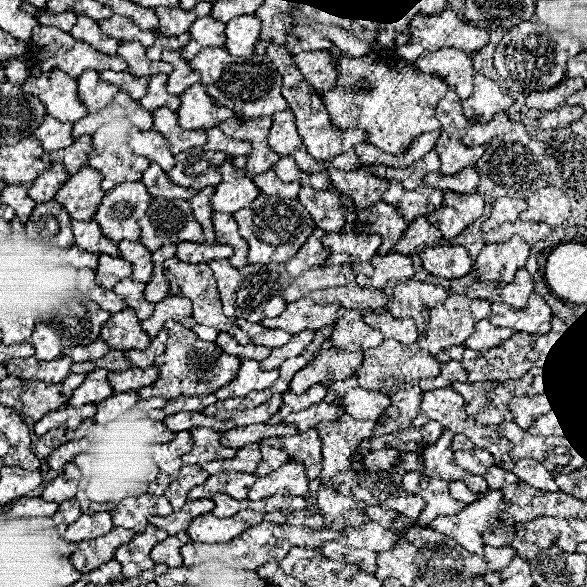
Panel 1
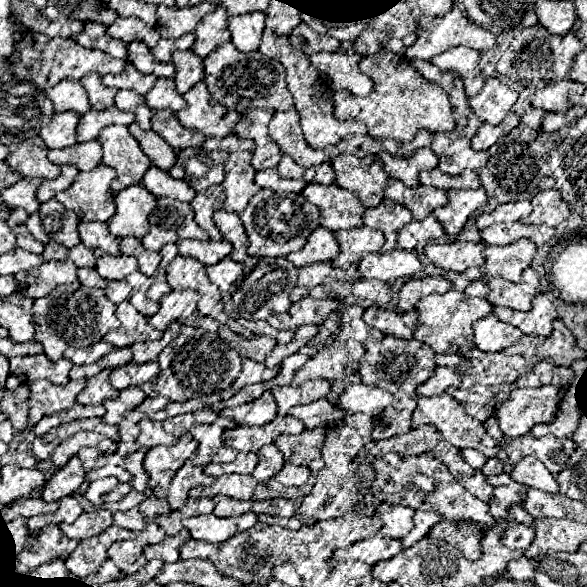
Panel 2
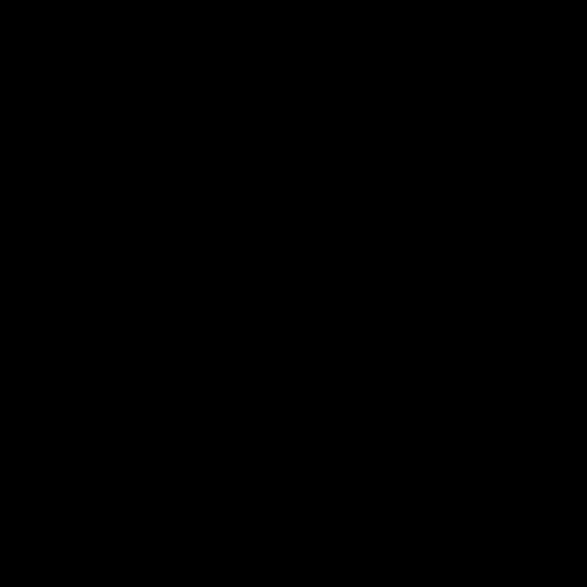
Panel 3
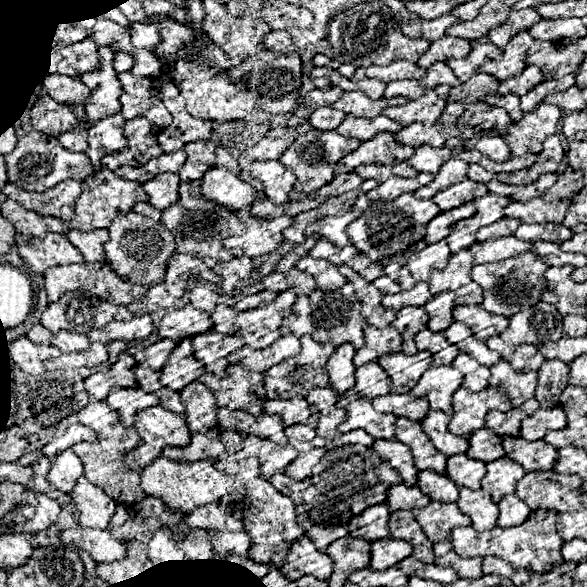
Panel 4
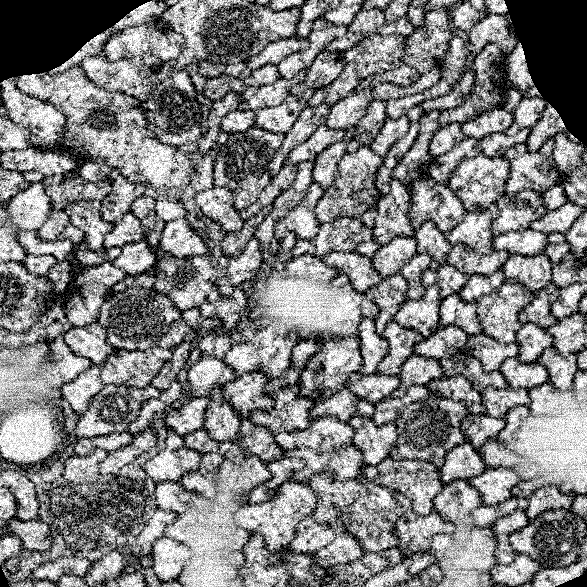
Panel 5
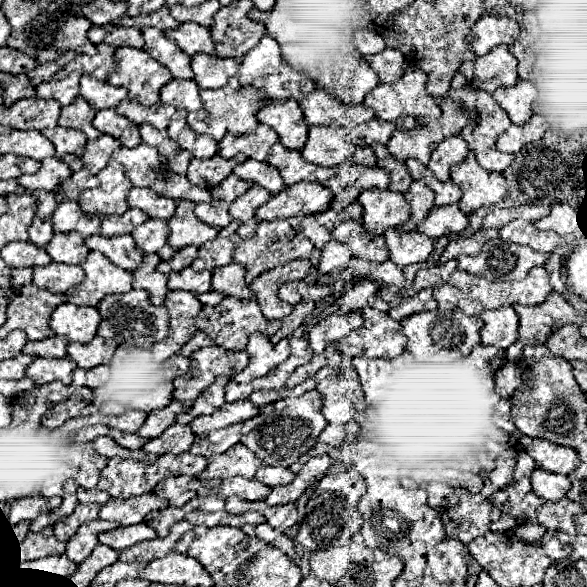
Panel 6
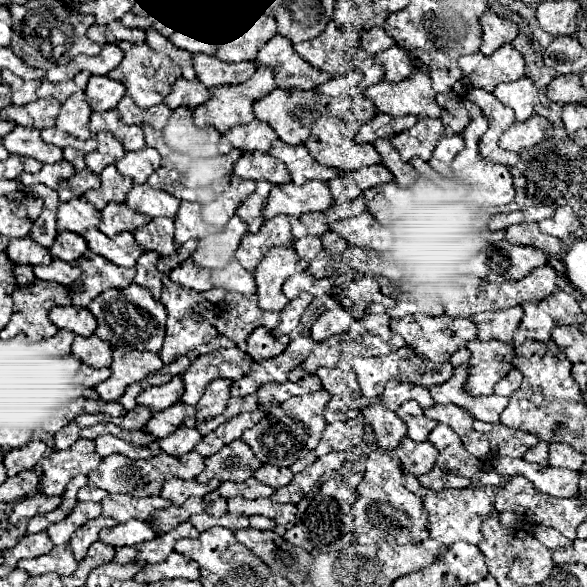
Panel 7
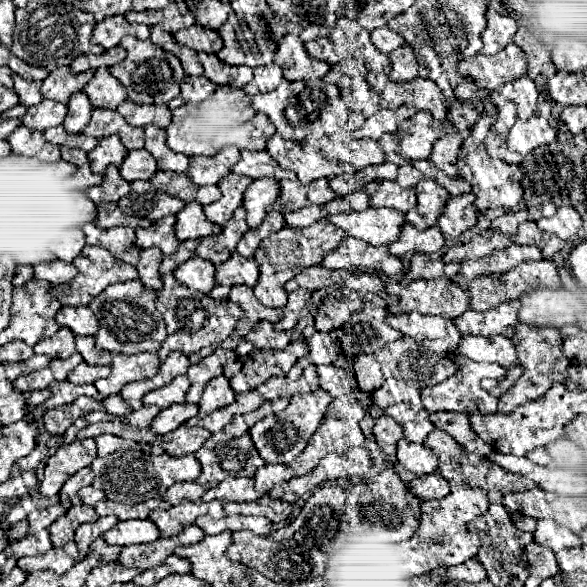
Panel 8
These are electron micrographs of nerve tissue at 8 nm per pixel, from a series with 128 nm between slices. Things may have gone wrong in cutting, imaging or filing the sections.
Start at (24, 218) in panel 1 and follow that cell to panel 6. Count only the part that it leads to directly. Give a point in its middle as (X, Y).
(53, 171)

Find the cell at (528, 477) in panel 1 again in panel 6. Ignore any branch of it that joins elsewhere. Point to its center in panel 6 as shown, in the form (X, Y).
(550, 486)

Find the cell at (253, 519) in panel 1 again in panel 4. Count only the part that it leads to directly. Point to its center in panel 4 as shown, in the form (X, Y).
(395, 69)

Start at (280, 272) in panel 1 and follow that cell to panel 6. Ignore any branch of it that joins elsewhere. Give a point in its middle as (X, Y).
(275, 243)

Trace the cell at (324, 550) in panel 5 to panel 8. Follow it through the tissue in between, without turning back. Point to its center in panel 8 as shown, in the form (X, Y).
(385, 40)

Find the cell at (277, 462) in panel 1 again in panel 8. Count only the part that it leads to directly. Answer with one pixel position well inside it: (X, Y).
(271, 475)

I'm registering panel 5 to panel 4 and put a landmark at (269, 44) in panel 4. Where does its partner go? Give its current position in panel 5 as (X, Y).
(157, 83)

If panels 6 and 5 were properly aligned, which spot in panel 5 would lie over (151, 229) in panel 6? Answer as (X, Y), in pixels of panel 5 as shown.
(450, 296)

